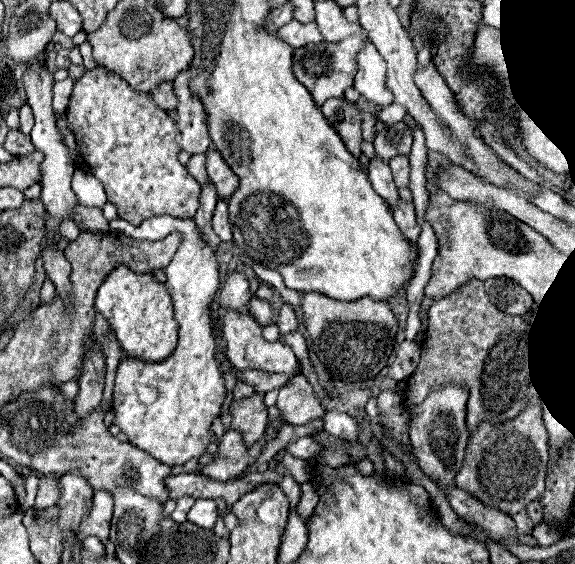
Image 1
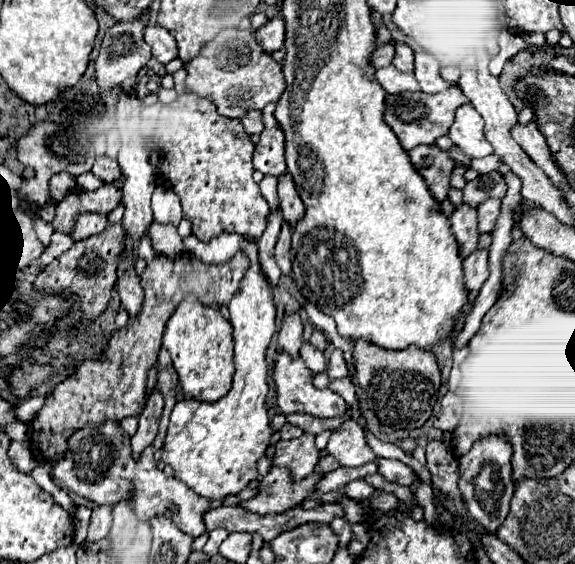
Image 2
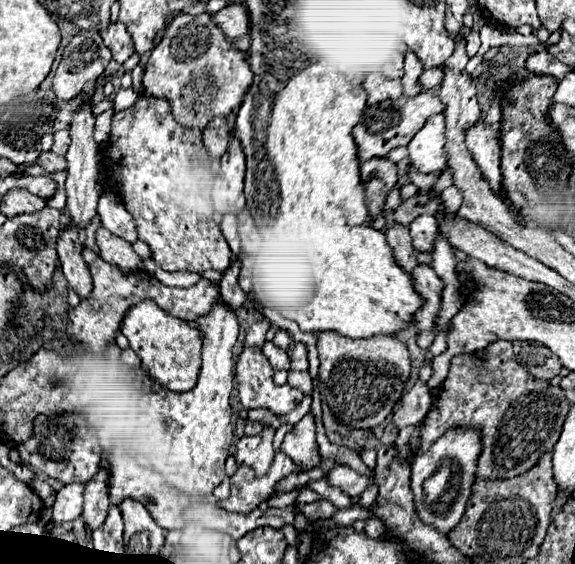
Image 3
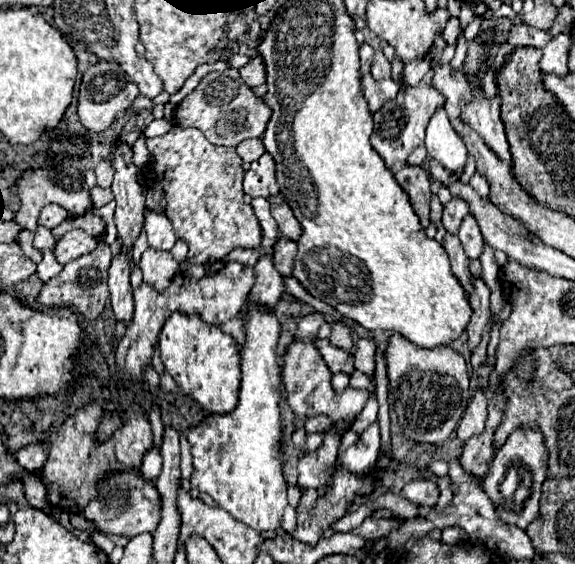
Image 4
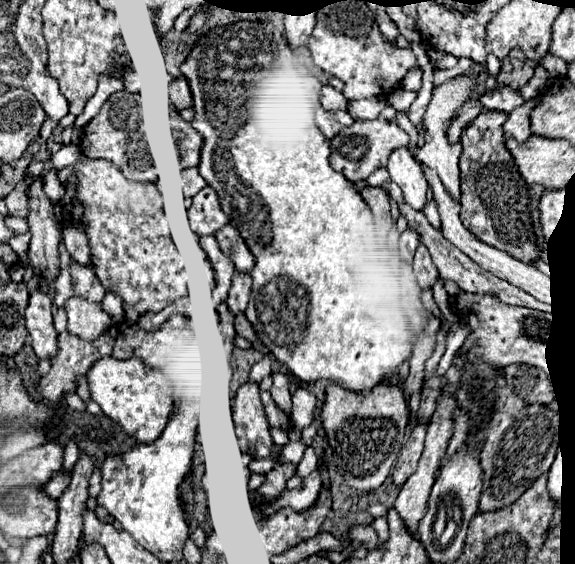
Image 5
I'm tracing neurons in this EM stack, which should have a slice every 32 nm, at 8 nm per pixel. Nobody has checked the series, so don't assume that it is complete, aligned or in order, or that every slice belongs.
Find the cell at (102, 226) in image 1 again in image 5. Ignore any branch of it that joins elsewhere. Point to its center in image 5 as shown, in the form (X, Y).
(86, 321)

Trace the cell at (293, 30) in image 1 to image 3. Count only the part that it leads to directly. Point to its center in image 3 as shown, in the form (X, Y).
(380, 91)

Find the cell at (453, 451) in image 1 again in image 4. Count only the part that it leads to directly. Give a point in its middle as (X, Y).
(522, 464)

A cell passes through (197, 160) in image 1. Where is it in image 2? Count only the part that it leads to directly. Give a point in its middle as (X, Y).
(268, 185)

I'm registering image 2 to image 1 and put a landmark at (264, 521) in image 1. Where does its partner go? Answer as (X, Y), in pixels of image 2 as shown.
(306, 558)

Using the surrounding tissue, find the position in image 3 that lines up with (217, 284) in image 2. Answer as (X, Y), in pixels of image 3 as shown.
(179, 302)

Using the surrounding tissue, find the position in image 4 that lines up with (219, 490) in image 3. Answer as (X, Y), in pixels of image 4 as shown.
(284, 520)

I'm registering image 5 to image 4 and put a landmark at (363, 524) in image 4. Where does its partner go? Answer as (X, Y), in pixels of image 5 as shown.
(307, 560)

